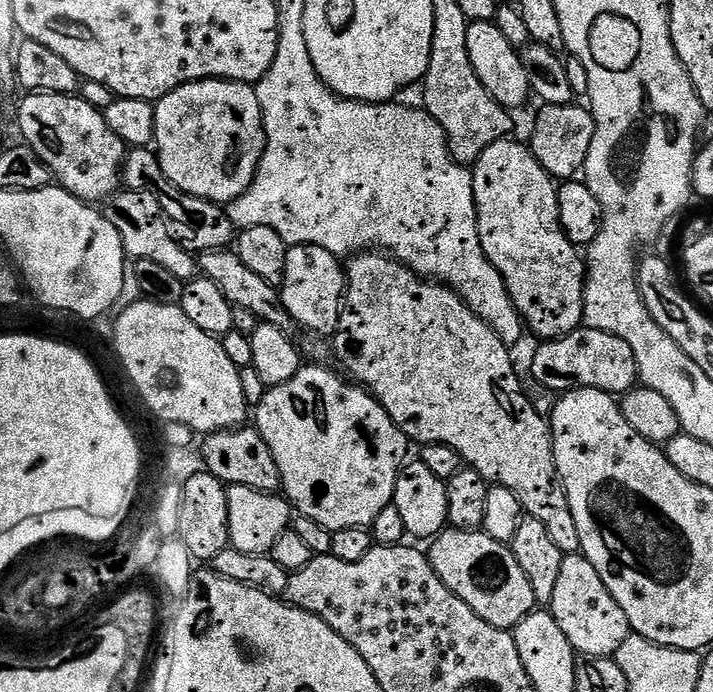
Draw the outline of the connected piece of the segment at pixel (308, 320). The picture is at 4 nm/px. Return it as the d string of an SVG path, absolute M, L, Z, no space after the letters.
M294 244L286 254L286 274L278 291L293 325L305 328L308 332L317 332L320 336L335 337L340 321L340 307L344 304L346 287L346 268L341 257L322 250L322 246Z

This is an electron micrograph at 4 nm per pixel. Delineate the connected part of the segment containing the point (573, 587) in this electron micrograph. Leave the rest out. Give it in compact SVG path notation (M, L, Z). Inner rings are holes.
M583 554L565 555L550 611L558 626L562 626L562 634L570 638L570 646L575 648L581 657L615 657L622 642L626 642L630 635L628 619L626 614L622 614L622 606L614 602L614 594L606 590L606 582L598 578L598 570L590 566Z

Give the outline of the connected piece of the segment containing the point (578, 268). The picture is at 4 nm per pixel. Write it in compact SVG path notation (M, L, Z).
M505 138L486 146L471 169L474 182L474 202L478 214L475 235L480 235L480 252L490 258L498 274L504 279L506 290L524 321L527 331L541 336L541 341L557 340L581 327L584 322L584 278L586 264L577 245L566 238L558 218L558 184L534 158L527 143Z

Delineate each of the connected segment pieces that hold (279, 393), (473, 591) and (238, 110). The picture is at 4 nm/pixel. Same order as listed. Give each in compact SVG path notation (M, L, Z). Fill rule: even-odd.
M312 364L309 368L308 365L302 366L298 370L298 374L294 374L294 378L290 378L290 382L282 382L282 386L267 389L262 402L255 405L254 408L254 420L256 416L254 428L260 432L266 445L270 448L270 453L274 456L274 462L277 463L278 472L281 474L280 487L283 495L299 515L314 518L314 522L318 522L318 526L326 526L332 533L347 528L371 529L374 518L378 518L378 514L382 514L382 510L386 510L386 506L392 503L392 495L400 477L400 470L409 459L408 447L410 447L408 437L390 418L390 414L386 414L386 410L380 405L380 401L361 385L349 382L339 371L336 372L331 372L330 369L323 368L320 364Z
M449 527L431 541L430 547L426 555L438 578L442 578L449 590L458 594L478 618L490 622L490 626L515 629L522 618L537 607L534 590L530 590L530 581L522 574L522 566L518 566L511 547L490 538L483 530L467 532Z
M195 80L192 84L178 86L178 90L174 90L162 97L161 100L155 101L154 107L156 109L156 138L154 141L156 157L160 159L160 165L166 178L170 178L170 182L174 182L174 186L178 186L191 196L212 200L218 205L227 206L232 201L237 200L252 185L264 153L264 115L258 106L258 94L253 85L242 84L238 80Z

